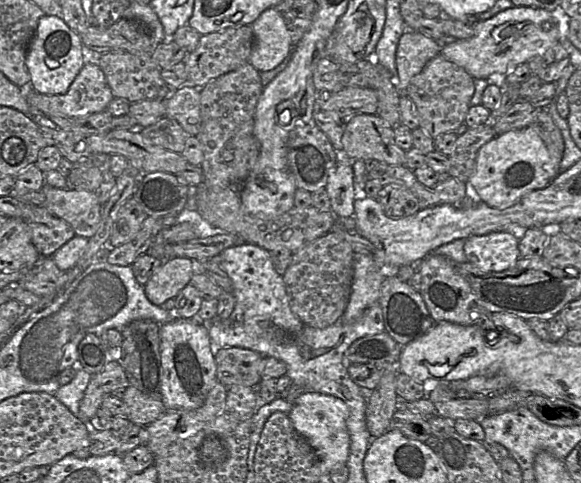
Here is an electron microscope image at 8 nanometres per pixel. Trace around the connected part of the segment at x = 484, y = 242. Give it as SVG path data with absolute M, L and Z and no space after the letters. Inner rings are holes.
M508 231L471 235L465 239L467 262L483 272L503 272L515 266L520 258L519 239Z

